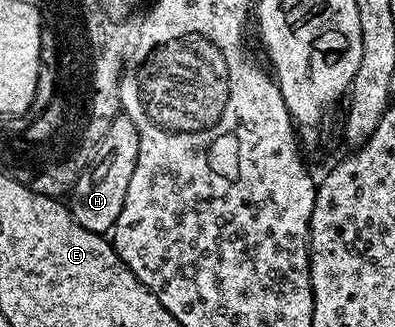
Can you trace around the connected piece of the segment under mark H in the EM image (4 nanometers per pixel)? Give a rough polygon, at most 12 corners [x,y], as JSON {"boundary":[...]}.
{"boundary":[[119,115],[70,194],[72,217],[107,234],[122,215],[138,131]]}

